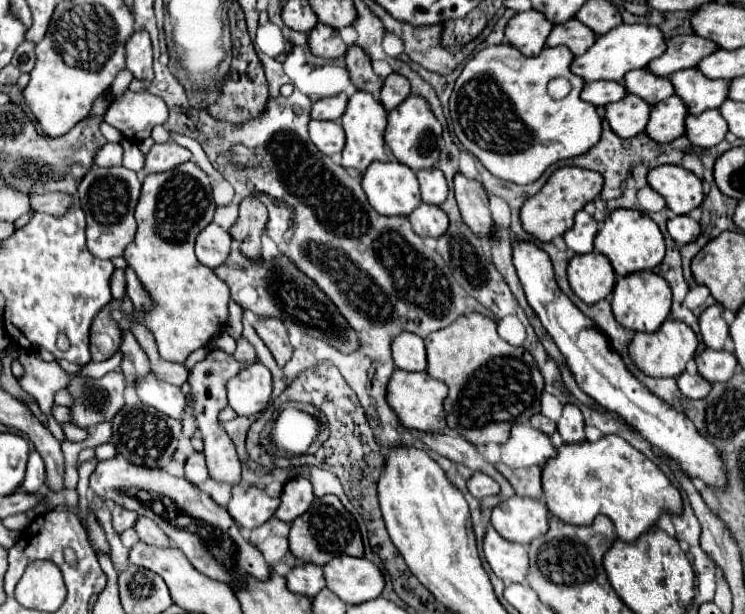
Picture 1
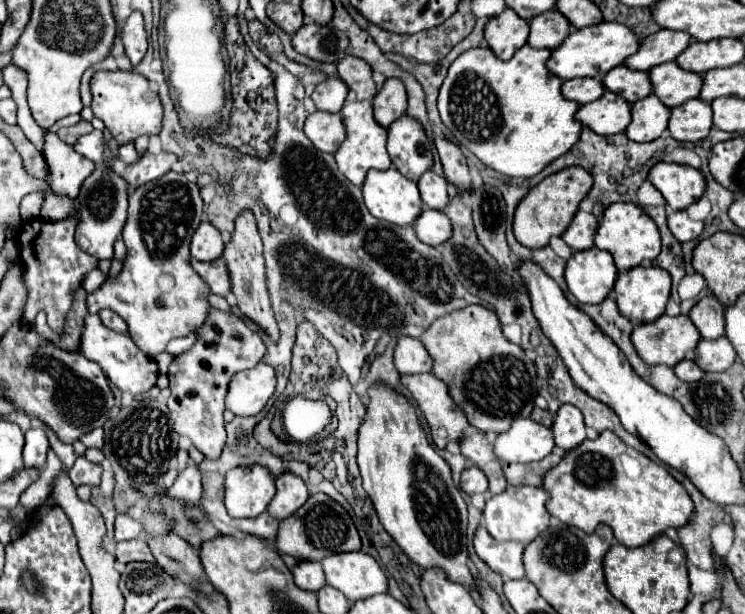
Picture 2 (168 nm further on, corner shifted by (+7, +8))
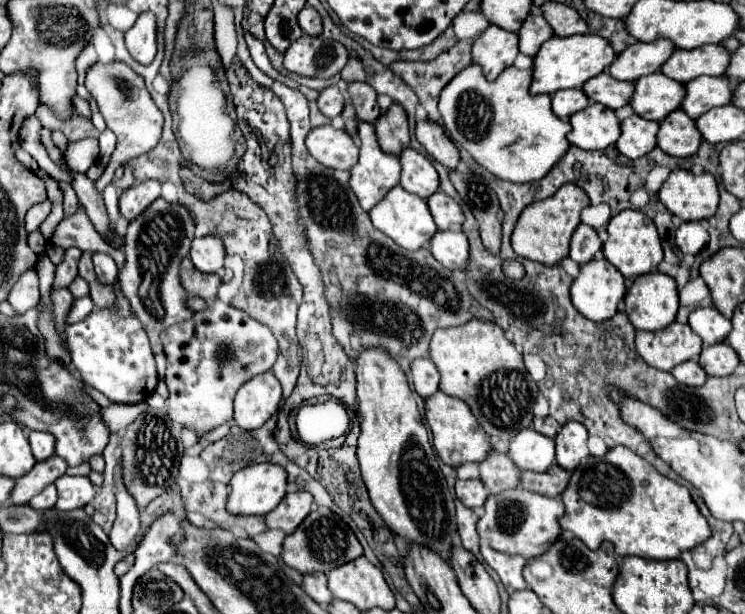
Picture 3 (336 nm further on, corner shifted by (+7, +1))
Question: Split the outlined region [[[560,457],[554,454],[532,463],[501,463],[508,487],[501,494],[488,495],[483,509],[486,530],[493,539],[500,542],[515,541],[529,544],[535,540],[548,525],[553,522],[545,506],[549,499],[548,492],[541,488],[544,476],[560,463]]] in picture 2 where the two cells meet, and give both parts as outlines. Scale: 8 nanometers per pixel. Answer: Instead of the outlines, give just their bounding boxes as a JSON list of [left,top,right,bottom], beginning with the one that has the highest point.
[[501,454,560,487],[483,485,553,544]]

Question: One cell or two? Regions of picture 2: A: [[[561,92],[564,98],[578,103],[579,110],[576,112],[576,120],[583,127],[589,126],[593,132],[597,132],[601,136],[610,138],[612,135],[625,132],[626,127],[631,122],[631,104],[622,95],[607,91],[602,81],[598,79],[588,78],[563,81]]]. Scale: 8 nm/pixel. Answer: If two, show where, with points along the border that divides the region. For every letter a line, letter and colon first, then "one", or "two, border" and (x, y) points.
A: two, border (606, 91), (596, 99), (579, 105)

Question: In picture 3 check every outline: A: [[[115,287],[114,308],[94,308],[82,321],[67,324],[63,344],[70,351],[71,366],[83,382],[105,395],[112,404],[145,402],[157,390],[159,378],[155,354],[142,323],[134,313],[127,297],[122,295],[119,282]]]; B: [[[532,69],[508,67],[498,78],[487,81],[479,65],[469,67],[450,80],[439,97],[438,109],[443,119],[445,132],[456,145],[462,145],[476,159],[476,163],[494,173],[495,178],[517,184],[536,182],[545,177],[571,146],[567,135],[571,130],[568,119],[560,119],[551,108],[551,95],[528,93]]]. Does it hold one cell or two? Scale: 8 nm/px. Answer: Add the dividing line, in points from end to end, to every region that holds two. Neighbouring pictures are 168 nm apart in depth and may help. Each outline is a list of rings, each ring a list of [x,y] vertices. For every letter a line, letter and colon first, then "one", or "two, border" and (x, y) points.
A: one
B: one

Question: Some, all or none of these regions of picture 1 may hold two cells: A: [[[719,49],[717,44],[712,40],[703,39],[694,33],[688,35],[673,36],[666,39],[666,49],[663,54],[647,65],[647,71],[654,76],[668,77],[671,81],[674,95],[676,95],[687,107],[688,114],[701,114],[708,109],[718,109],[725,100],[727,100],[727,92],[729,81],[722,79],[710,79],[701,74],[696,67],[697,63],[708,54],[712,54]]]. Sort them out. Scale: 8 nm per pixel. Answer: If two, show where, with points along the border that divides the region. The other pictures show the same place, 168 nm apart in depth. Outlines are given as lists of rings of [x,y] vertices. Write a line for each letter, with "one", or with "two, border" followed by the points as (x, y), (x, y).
A: two, border (695, 68), (678, 69), (670, 77)

